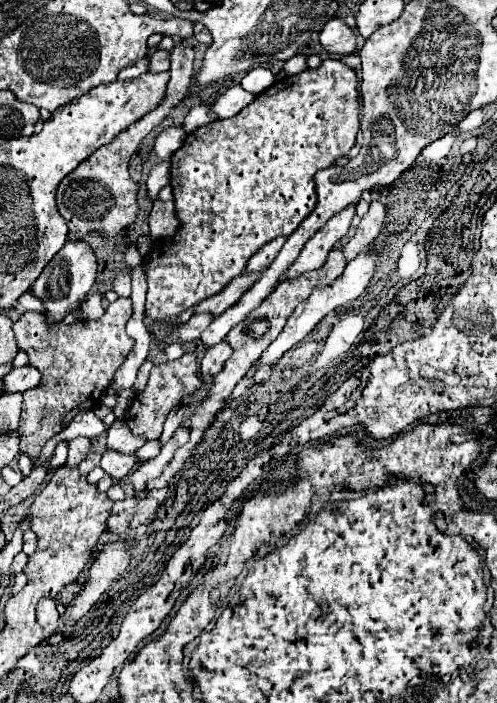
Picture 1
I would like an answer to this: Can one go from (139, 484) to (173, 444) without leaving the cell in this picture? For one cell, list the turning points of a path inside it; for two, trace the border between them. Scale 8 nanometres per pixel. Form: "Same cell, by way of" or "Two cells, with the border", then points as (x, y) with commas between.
Same cell, by way of (155, 466)

